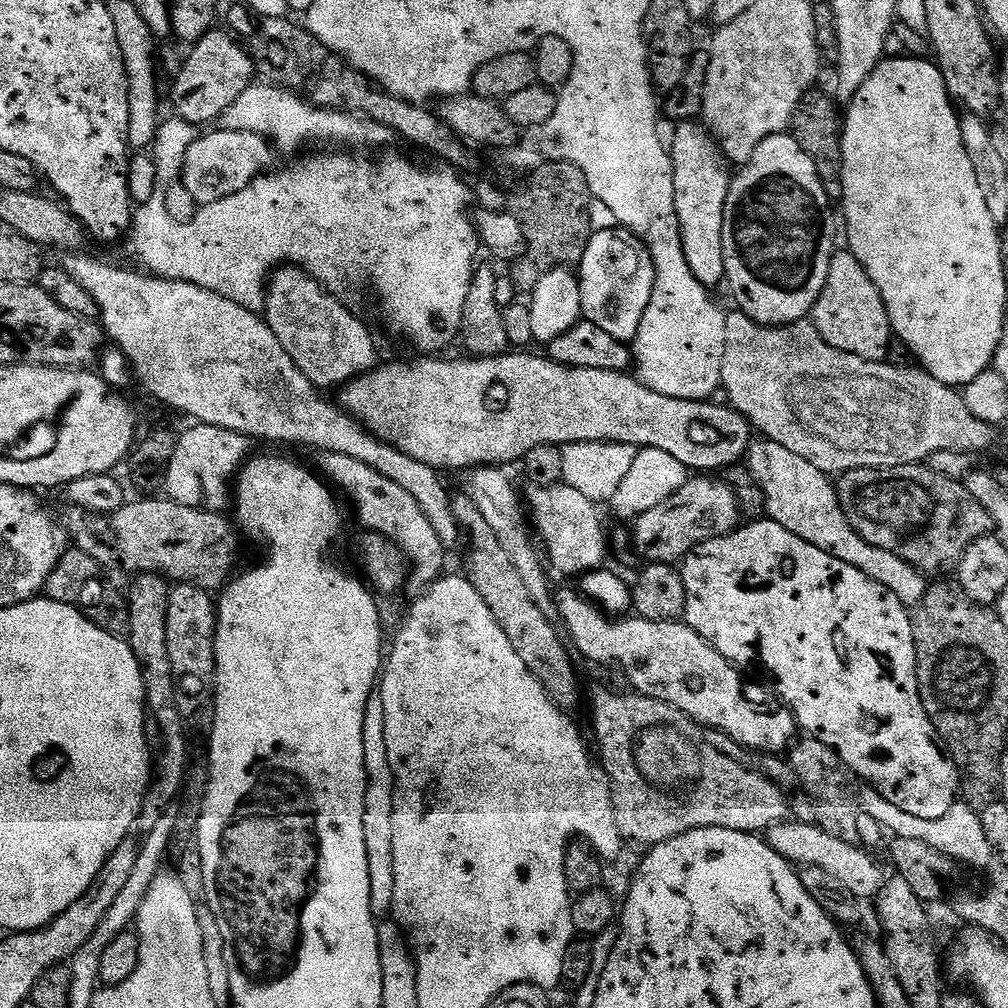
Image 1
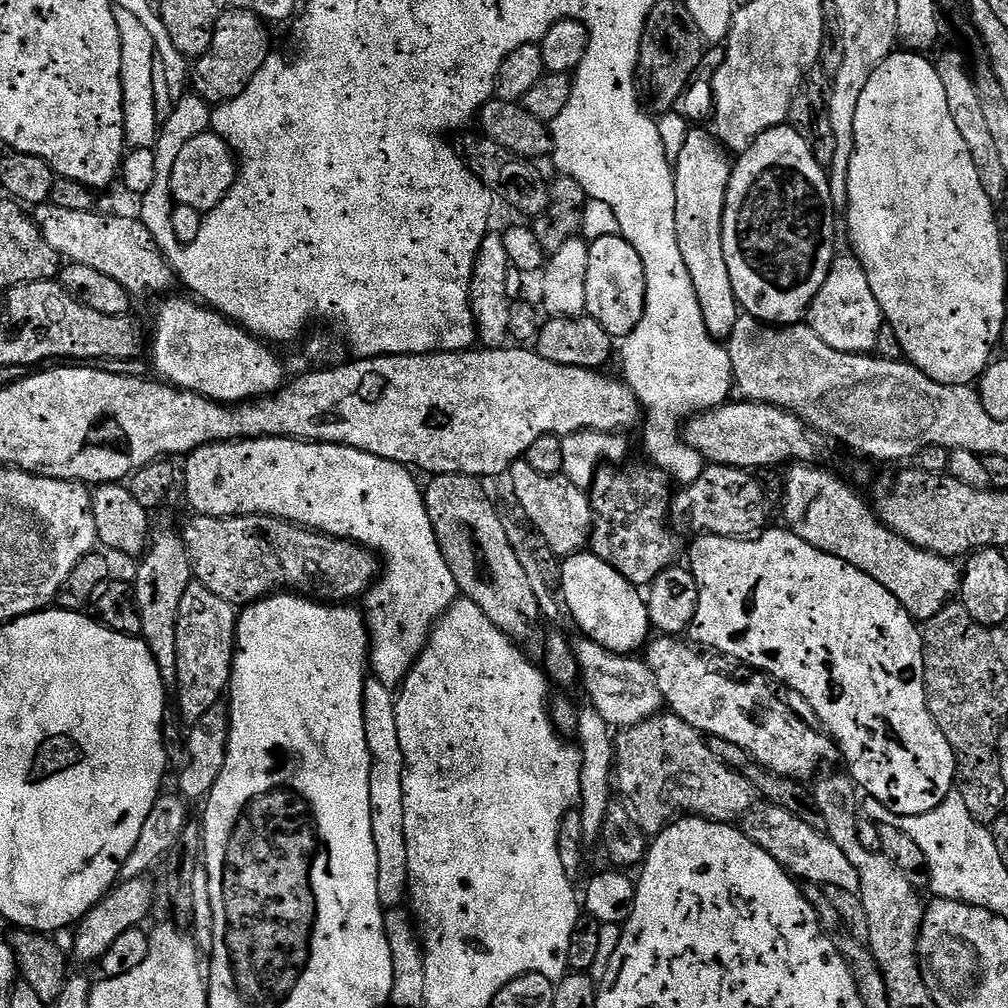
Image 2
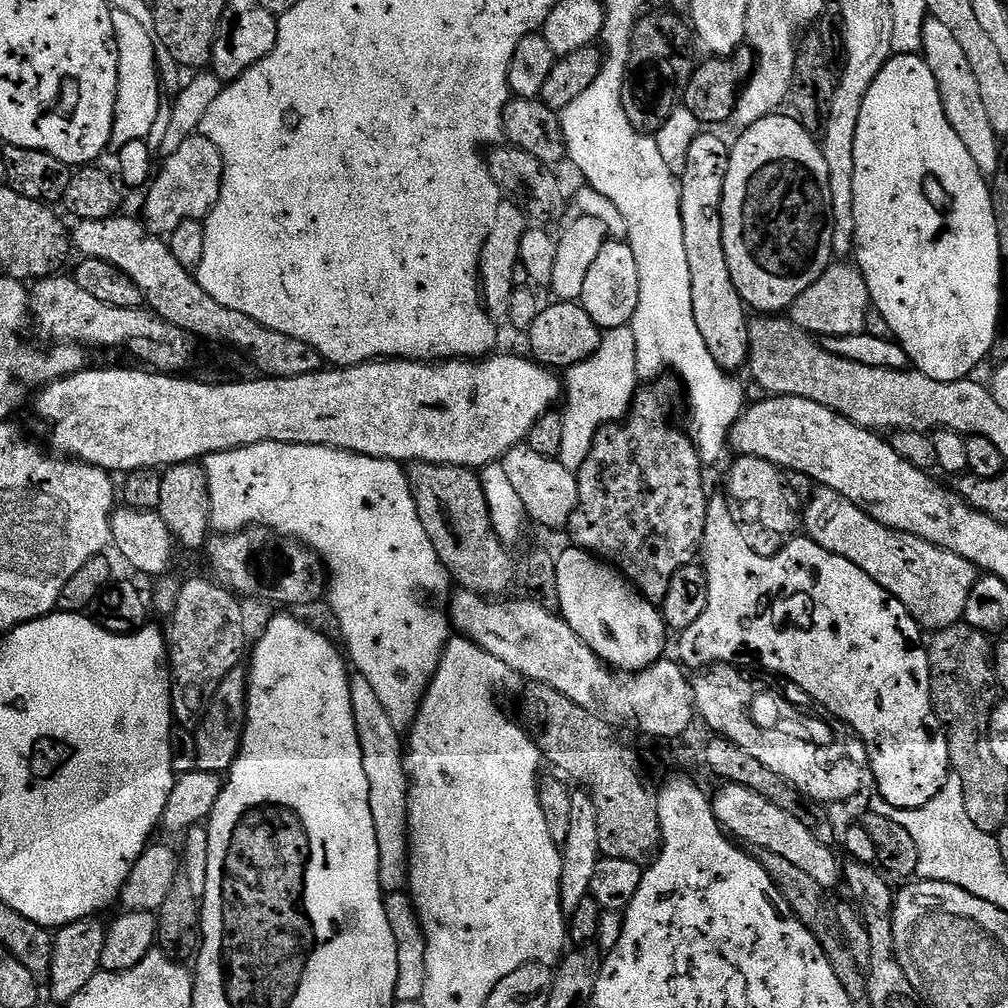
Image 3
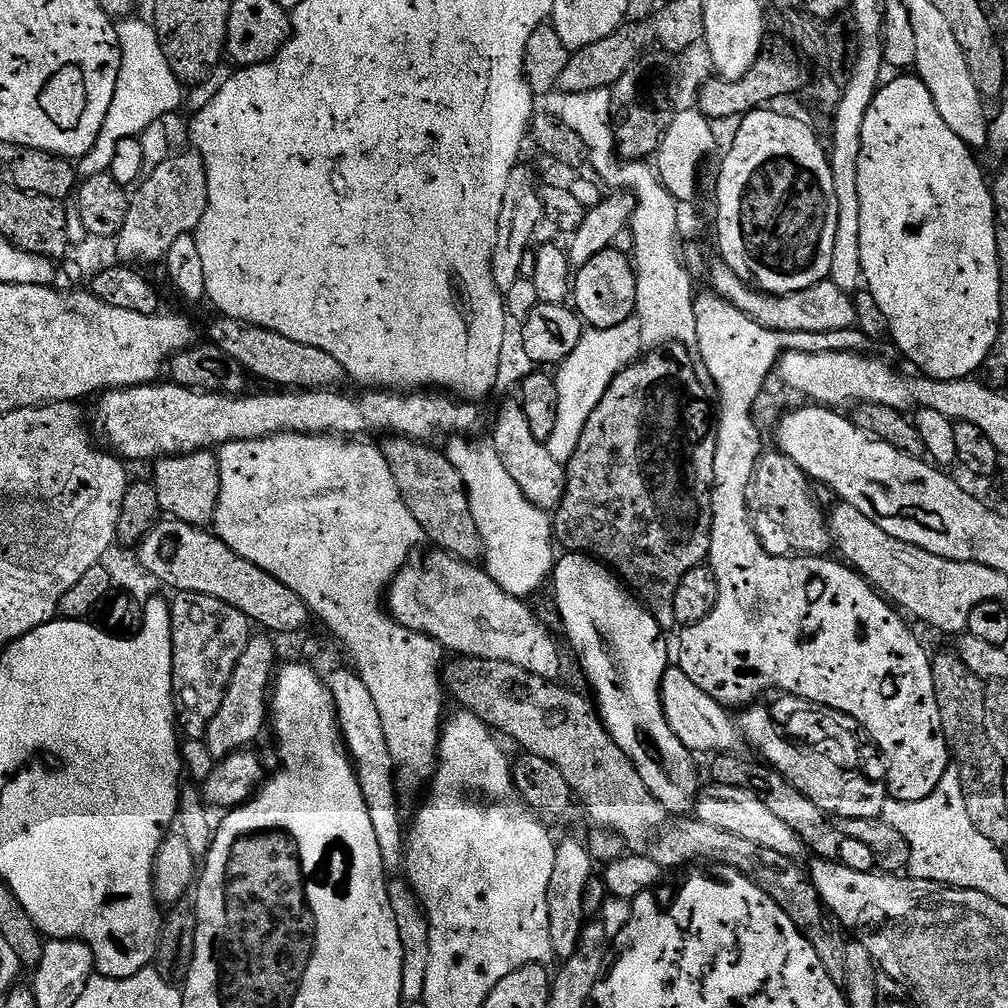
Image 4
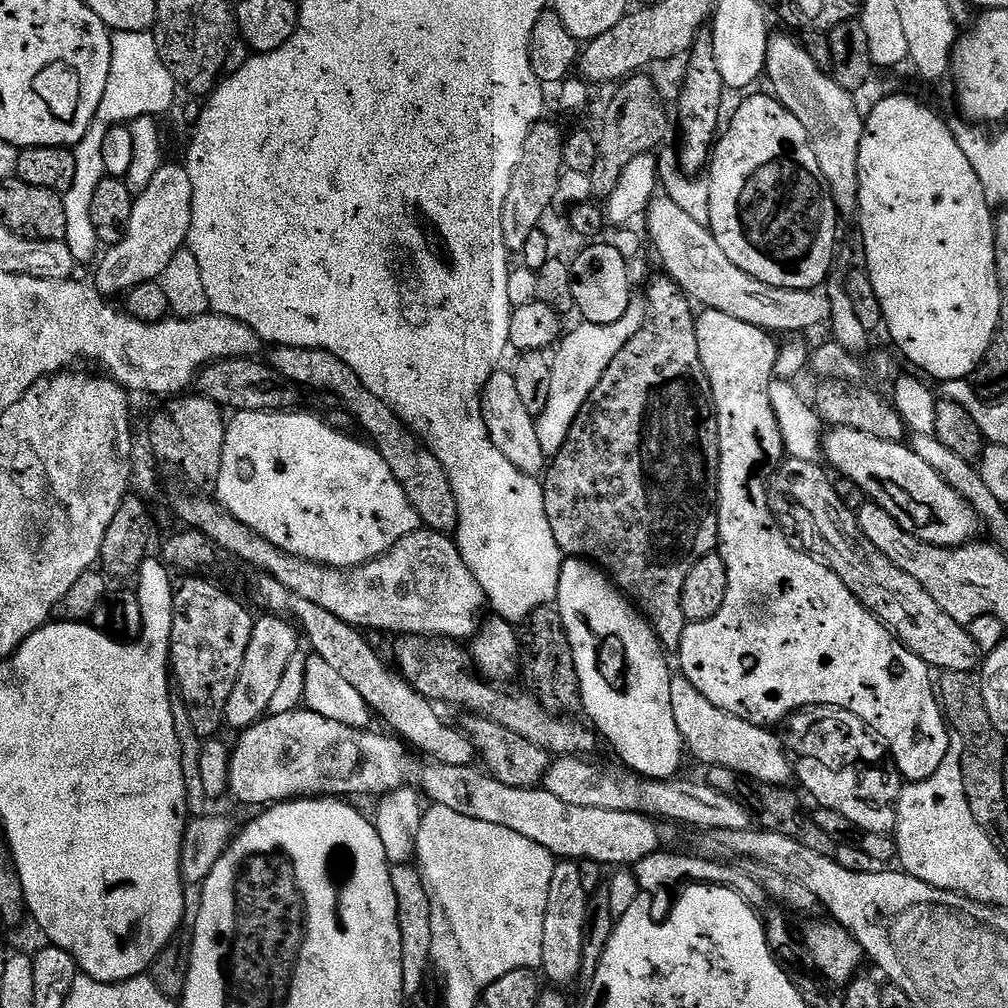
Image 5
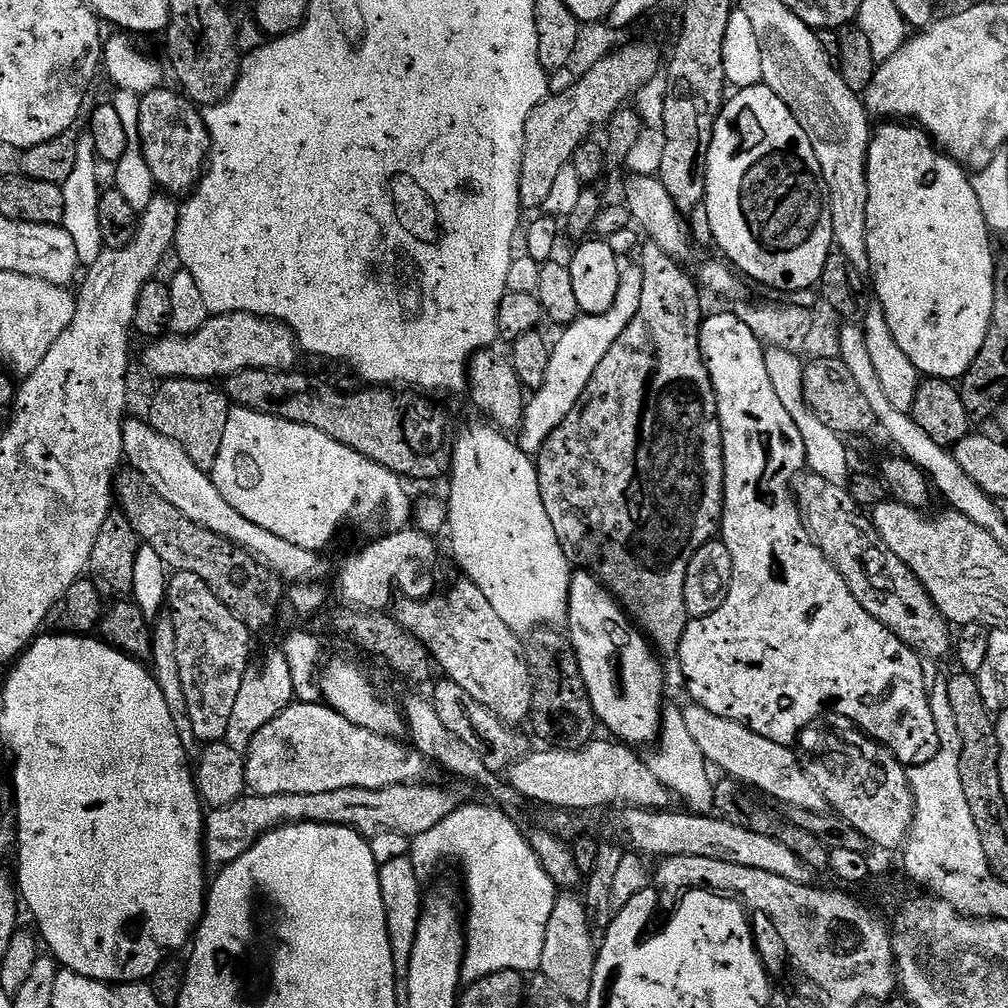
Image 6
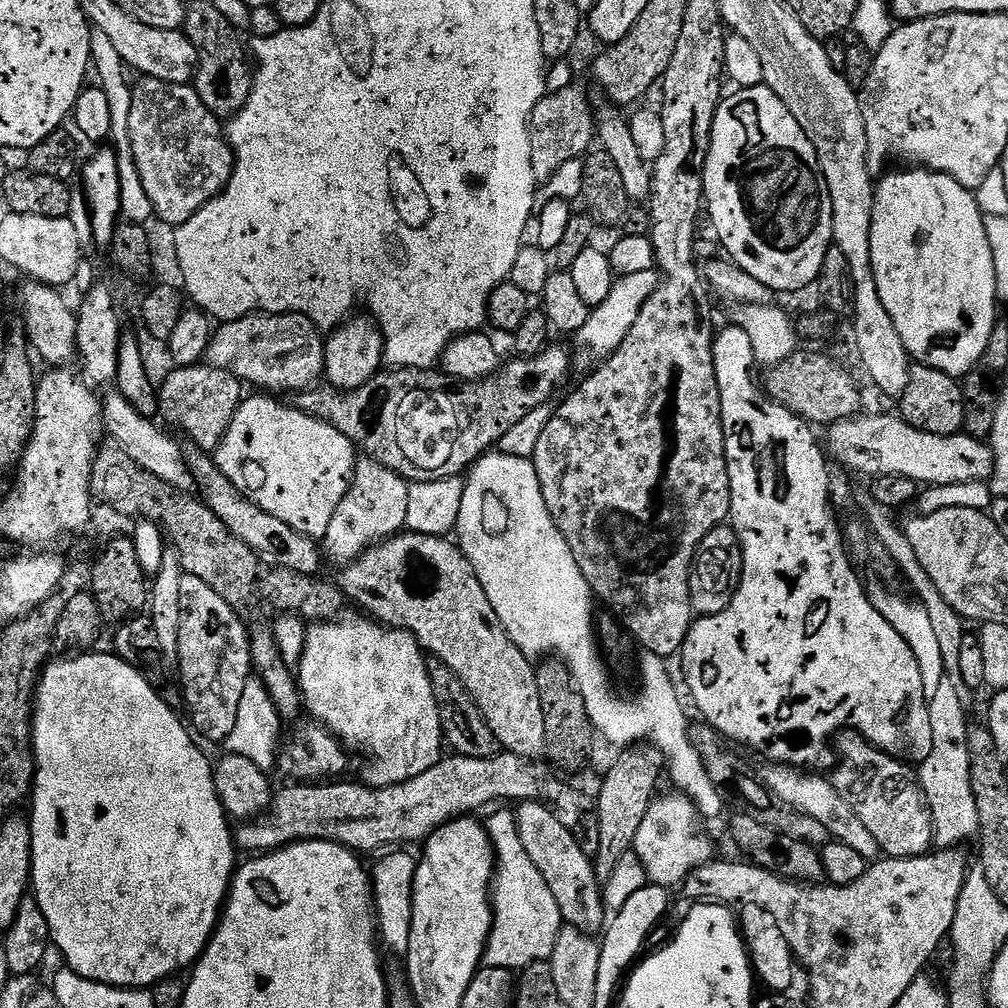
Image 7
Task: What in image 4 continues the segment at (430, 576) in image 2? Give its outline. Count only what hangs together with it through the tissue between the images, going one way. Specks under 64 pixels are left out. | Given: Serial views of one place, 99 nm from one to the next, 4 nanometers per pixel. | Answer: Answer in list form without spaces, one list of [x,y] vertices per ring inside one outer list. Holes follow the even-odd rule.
[[[282,432],[279,434],[262,437],[257,440],[232,440],[229,442],[229,444],[223,445],[218,452],[218,459],[220,462],[220,497],[218,498],[218,506],[216,507],[214,532],[220,537],[220,540],[230,548],[230,550],[237,552],[242,559],[248,559],[250,563],[254,564],[254,566],[260,567],[262,571],[269,572],[278,580],[278,582],[284,583],[286,587],[290,588],[290,590],[297,592],[298,595],[300,595],[302,602],[304,602],[306,607],[308,607],[309,613],[311,613],[315,619],[317,616],[317,618],[320,619],[321,622],[324,623],[325,626],[328,627],[329,630],[332,631],[333,634],[345,644],[346,647],[348,647],[348,652],[350,655],[352,655],[353,660],[351,663],[354,665],[355,671],[360,673],[362,682],[366,682],[366,690],[370,690],[370,698],[374,698],[374,706],[378,709],[378,718],[382,720],[382,734],[386,734],[386,746],[388,747],[388,752],[392,755],[392,762],[395,768],[394,779],[396,781],[396,787],[401,793],[416,792],[420,787],[423,786],[423,784],[425,787],[425,785],[431,781],[434,775],[434,769],[438,763],[438,747],[440,745],[440,733],[442,731],[442,719],[440,720],[440,715],[442,715],[444,712],[444,700],[446,701],[446,692],[442,687],[442,665],[446,660],[446,649],[440,644],[436,643],[436,641],[429,638],[426,634],[415,632],[409,628],[403,628],[403,626],[401,626],[397,620],[392,619],[392,617],[389,616],[386,611],[384,605],[386,600],[386,585],[393,579],[393,577],[397,575],[397,573],[400,572],[401,568],[403,568],[405,564],[409,563],[411,556],[408,555],[410,555],[420,543],[425,543],[426,537],[424,531],[422,530],[422,526],[418,526],[418,522],[414,522],[414,514],[410,514],[410,510],[406,510],[406,502],[402,502],[402,494],[398,494],[398,486],[394,482],[394,474],[390,474],[390,466],[386,462],[383,451],[381,451],[377,445],[375,448],[375,446],[372,444],[360,443],[364,442],[353,442],[351,439],[337,438],[332,434],[301,434],[298,432]]]

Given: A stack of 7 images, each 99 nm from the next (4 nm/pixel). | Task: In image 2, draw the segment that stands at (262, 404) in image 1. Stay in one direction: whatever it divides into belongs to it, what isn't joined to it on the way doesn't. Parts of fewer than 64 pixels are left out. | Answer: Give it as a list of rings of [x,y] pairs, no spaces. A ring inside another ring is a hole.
[[[192,298],[187,299],[166,301],[156,312],[156,329],[150,332],[152,364],[156,367],[155,375],[163,383],[171,384],[181,392],[193,392],[208,400],[217,400],[219,404],[243,404],[262,396],[270,396],[284,387],[284,368],[263,339],[253,336],[251,332],[245,332],[239,324],[221,316],[203,303]]]

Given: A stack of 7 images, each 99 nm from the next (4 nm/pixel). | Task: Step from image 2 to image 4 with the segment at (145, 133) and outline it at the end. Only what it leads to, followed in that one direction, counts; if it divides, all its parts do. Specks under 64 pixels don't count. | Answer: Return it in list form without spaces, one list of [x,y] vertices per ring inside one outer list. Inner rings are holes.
[[[124,18],[115,23],[119,49],[122,50],[118,85],[115,86],[114,99],[95,144],[77,163],[77,173],[81,177],[108,172],[118,141],[124,141],[128,137],[139,137],[147,126],[157,123],[164,118],[164,114],[170,114],[178,109],[180,104],[183,105],[183,85],[162,54],[155,27],[149,21],[146,23],[136,19]]]

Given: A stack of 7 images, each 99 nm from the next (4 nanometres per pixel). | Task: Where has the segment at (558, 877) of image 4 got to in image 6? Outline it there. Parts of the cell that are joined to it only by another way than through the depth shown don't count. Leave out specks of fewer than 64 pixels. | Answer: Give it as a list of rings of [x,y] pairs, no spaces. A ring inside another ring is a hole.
[[[576,894],[557,895],[554,910],[550,913],[550,922],[546,922],[546,942],[542,942],[542,962],[539,975],[545,976],[574,1006],[587,1005],[590,990],[594,986],[594,966],[598,945],[592,941],[590,926],[586,918],[584,901]]]

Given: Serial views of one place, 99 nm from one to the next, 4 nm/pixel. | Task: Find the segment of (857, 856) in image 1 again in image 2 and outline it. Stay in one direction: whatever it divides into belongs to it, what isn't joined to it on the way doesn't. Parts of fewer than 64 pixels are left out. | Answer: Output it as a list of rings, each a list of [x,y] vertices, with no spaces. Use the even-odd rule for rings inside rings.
[[[775,806],[760,807],[753,807],[752,811],[743,817],[742,831],[755,844],[762,846],[762,850],[766,850],[766,854],[773,856],[785,872],[809,884],[819,884],[824,888],[838,886],[838,890],[859,893],[858,870],[854,870],[850,858],[846,858],[846,854],[842,854],[842,850],[838,850],[838,846],[834,846],[834,842],[827,834],[819,828],[806,826],[806,822],[802,822],[802,818],[798,818],[786,810]]]

